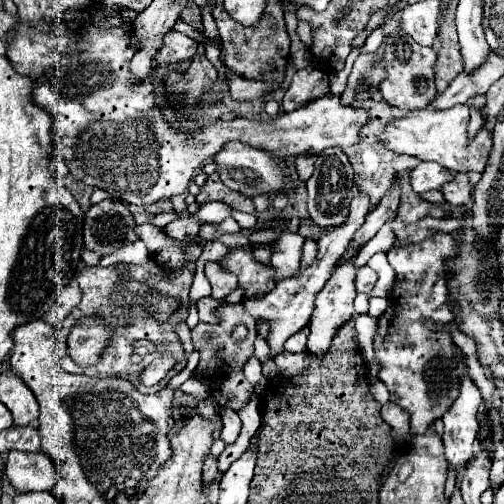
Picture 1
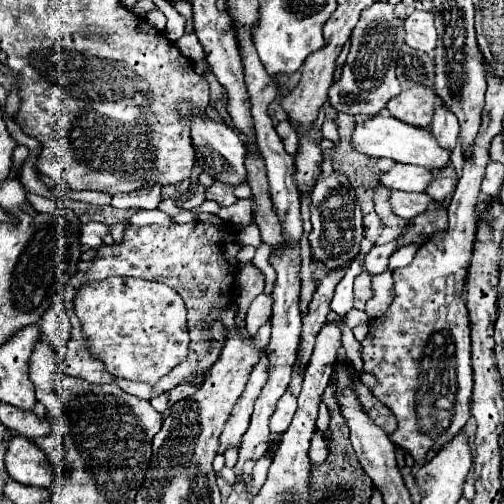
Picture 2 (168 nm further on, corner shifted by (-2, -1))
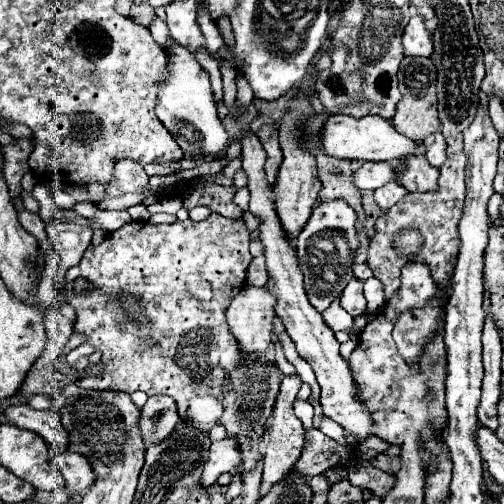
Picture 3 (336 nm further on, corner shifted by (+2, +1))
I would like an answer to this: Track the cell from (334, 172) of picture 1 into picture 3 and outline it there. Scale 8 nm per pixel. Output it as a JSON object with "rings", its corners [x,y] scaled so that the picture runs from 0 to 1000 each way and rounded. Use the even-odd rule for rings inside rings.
{"rings":[[[687,397],[631,401],[631,409],[619,417],[611,444],[603,448],[603,460],[595,460],[595,468],[587,472],[591,512],[599,520],[595,532],[603,540],[603,567],[619,607],[631,619],[651,611],[655,599],[679,579],[679,571],[702,552],[694,528],[702,524],[702,496],[710,492],[706,440],[710,429]]]}

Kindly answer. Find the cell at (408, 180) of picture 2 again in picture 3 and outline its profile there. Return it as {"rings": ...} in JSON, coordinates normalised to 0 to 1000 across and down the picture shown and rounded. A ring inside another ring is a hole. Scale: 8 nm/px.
{"rings":[[[722,321],[722,329],[702,341],[702,365],[714,377],[746,377],[770,361],[794,361],[794,341],[770,321]]]}

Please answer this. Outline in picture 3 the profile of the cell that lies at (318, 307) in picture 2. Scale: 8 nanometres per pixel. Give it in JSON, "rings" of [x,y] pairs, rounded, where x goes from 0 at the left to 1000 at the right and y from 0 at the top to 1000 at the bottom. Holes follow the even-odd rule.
{"rings":[[[571,742],[571,746],[560,746],[560,758],[556,758],[556,778],[552,778],[552,790],[548,790],[548,802],[544,802],[544,813],[540,813],[540,849],[536,849],[536,877],[532,877],[532,889],[524,897],[524,944],[520,944],[520,964],[516,964],[516,984],[524,984],[540,960],[548,960],[560,944],[567,944],[587,913],[595,909],[599,901],[599,885],[603,885],[603,853],[599,853],[599,837],[587,829],[583,813],[579,813],[579,798],[587,794],[587,782],[599,766],[599,750],[595,742]]]}

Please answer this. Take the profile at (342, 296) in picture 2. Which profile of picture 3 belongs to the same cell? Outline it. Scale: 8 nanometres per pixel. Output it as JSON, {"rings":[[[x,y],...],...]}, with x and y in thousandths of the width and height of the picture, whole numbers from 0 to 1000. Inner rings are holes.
{"rings":[[[667,587],[667,595],[639,619],[639,631],[663,659],[694,655],[698,647],[698,627],[683,619],[683,611],[675,611],[675,587]]]}

